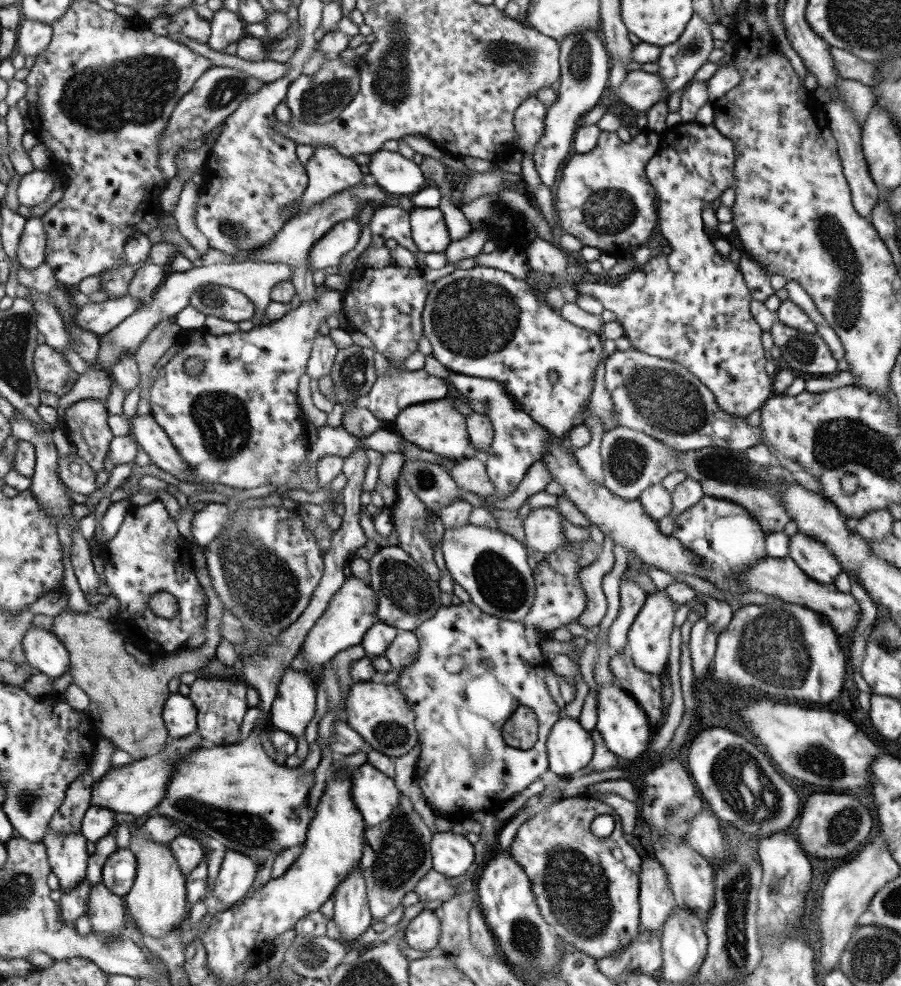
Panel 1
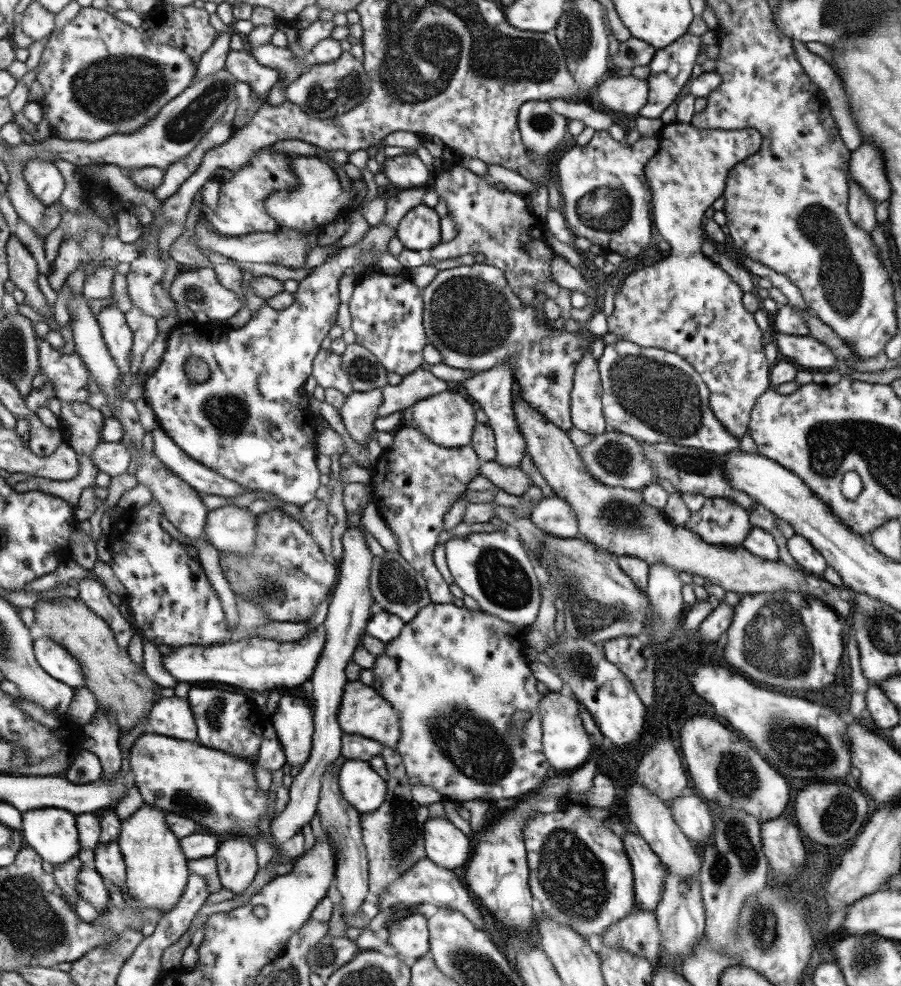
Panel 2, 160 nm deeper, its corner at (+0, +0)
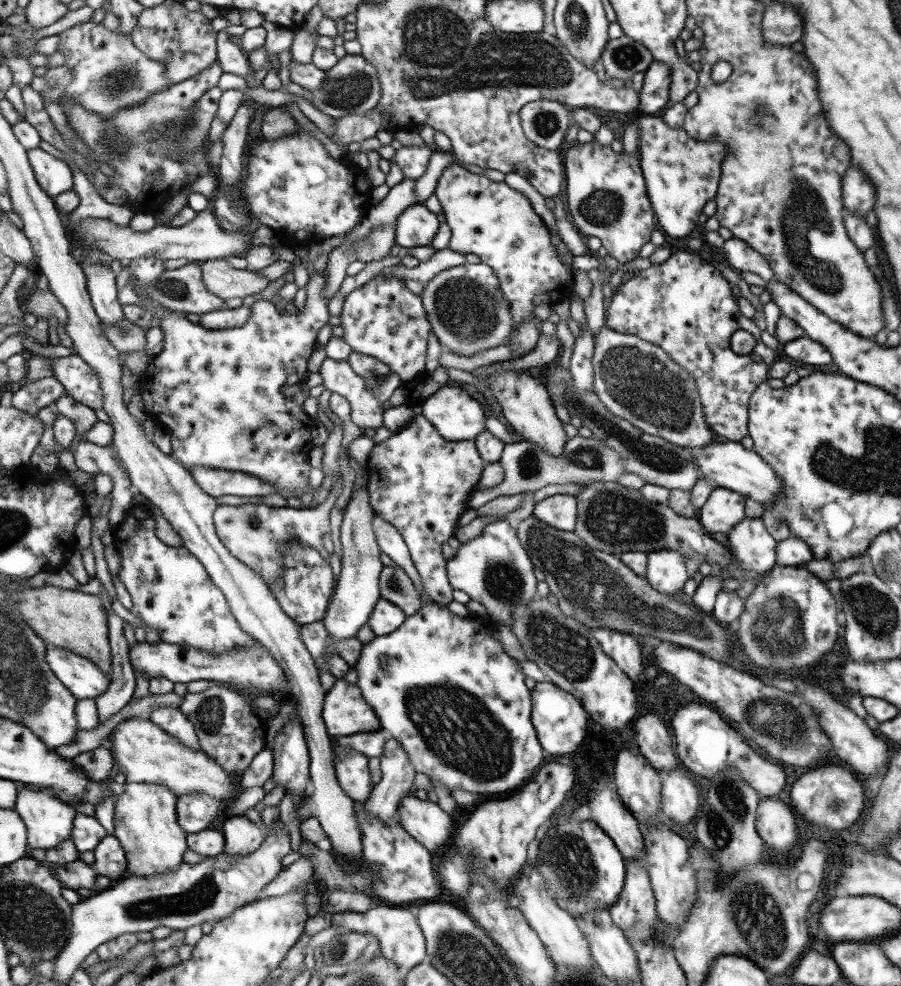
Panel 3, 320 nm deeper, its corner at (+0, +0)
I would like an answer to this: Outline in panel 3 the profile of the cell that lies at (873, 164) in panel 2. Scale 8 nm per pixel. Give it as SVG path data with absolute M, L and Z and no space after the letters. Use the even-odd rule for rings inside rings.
M849 166L840 180L841 203L843 211L853 215L865 216L875 204L875 192L871 182L853 166Z

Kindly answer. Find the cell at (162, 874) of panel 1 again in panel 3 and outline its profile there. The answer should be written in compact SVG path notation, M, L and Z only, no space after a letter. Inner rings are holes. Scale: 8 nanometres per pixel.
M157 783L124 784L123 793L115 796L113 834L124 850L126 874L144 877L174 871L182 862L186 842L175 816L176 796Z

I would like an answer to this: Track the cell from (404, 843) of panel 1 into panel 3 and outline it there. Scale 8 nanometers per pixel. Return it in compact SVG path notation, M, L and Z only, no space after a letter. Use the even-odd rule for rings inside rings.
M387 736L383 746L383 754L379 756L379 771L381 772L380 781L371 787L370 795L364 802L365 808L378 819L381 819L383 824L398 824L397 805L400 798L407 793L414 791L413 776L416 773L414 768L407 760L407 754L403 752L403 747L391 736Z

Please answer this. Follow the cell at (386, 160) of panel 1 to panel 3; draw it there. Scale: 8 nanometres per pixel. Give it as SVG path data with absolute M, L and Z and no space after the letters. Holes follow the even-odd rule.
M425 143L400 146L389 162L397 164L403 172L403 178L415 181L426 171L431 153L431 148Z

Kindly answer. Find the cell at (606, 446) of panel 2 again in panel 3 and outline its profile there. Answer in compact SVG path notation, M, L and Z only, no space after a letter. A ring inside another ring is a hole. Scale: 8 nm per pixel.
M579 435L565 441L562 453L558 457L548 455L536 444L519 440L504 444L498 463L503 469L503 480L493 489L476 489L469 498L469 506L474 509L483 506L498 496L513 496L525 492L534 492L549 484L567 484L574 482L588 484L591 482L611 482L626 472L617 453L599 442L596 438L583 438Z

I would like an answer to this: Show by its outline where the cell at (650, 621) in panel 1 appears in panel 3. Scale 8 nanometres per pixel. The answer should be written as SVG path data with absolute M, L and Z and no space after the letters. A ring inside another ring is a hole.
M671 549L648 552L644 577L651 588L669 597L676 597L677 591L688 579L685 557Z

